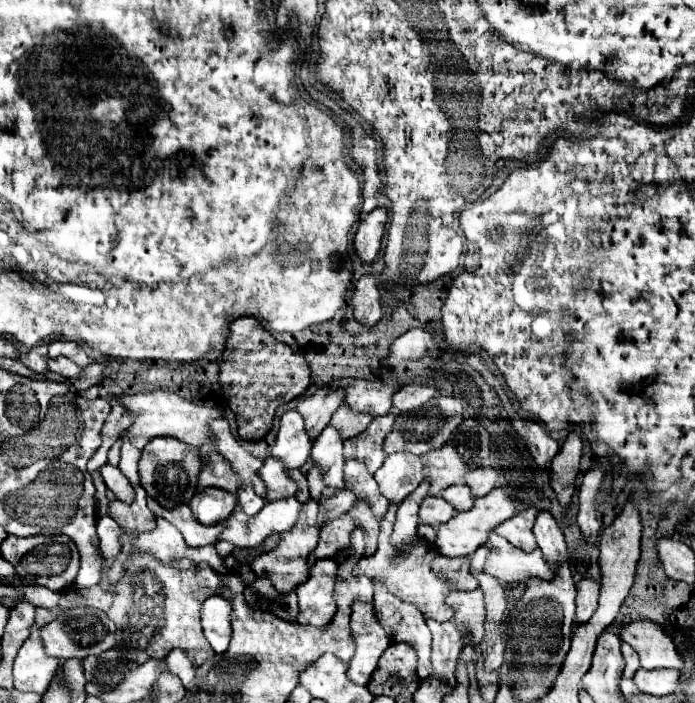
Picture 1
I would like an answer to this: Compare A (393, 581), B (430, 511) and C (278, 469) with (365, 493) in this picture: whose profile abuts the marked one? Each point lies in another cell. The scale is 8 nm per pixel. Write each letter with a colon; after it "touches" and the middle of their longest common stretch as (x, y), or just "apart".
A: touches (386, 512)
B: apart
C: apart

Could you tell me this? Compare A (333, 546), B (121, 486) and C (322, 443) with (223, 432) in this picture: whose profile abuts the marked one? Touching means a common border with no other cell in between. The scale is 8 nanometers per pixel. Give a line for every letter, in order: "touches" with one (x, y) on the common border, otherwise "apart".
A: apart
B: apart
C: apart

